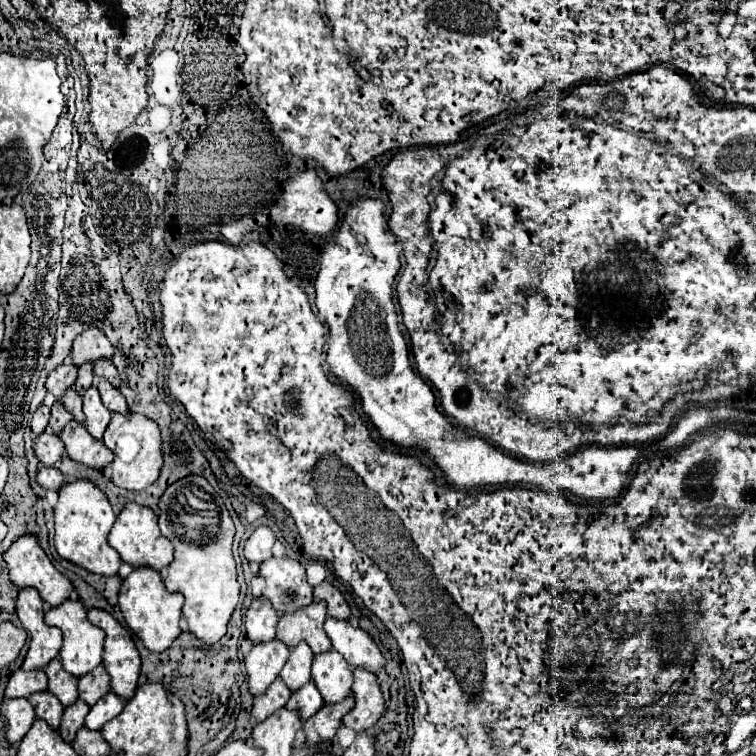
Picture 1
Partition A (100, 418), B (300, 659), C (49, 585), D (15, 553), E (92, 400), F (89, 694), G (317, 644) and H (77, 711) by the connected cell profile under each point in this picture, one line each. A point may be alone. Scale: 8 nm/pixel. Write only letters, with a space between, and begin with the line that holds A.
A E
B
C D
F
G
H

